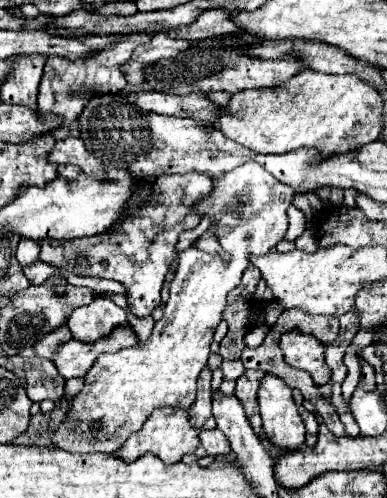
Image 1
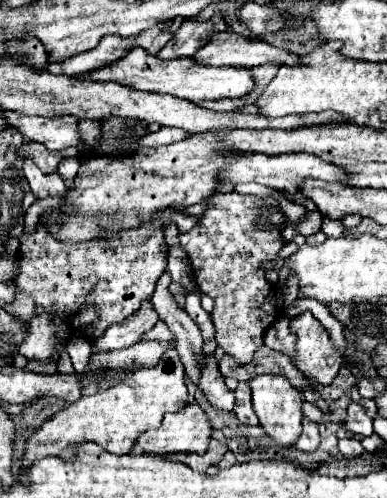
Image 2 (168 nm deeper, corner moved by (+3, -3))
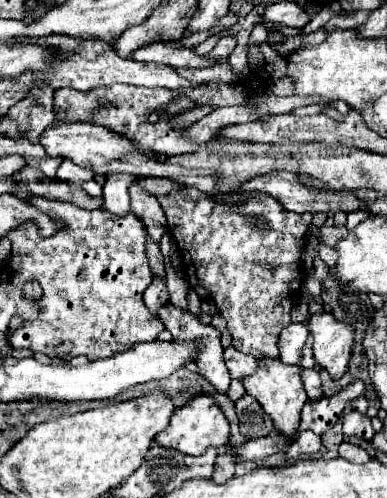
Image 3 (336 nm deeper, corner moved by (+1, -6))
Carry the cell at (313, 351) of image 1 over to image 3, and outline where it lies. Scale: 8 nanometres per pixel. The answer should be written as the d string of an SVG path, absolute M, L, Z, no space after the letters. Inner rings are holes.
M331 312L313 314L307 326L313 336L313 358L317 366L327 370L331 378L341 378L351 358L353 330L337 322Z

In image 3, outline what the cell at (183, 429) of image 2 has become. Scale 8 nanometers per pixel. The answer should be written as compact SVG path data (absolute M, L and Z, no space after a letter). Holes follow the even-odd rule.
M199 394L171 416L171 422L169 422L167 430L159 432L155 436L155 442L159 446L163 446L163 448L173 448L173 450L179 450L183 454L201 456L209 446L219 448L219 446L227 444L227 438L229 438L229 422L227 422L227 418L221 414L219 406L215 404L215 400L211 396Z

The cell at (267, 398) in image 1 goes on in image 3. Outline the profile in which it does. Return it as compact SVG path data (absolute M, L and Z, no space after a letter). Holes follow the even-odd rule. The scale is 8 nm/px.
M263 358L261 362L263 362L263 366L259 366L259 370L255 374L247 376L243 380L243 386L245 386L247 394L251 394L261 404L265 414L271 416L275 430L281 432L283 436L291 438L299 428L301 408L307 402L307 394L305 394L303 382L301 382L301 370L297 366L283 364L281 360L265 360Z

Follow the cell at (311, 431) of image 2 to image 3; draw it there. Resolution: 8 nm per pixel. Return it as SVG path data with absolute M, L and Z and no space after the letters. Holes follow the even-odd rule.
M305 430L287 446L287 456L303 458L303 456L315 454L319 450L321 450L321 438L317 434L311 434L311 430Z

